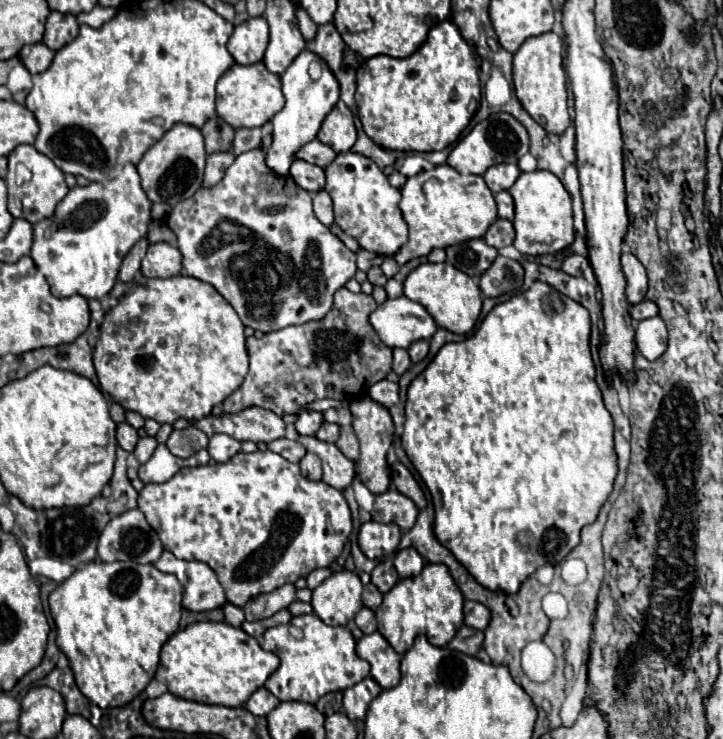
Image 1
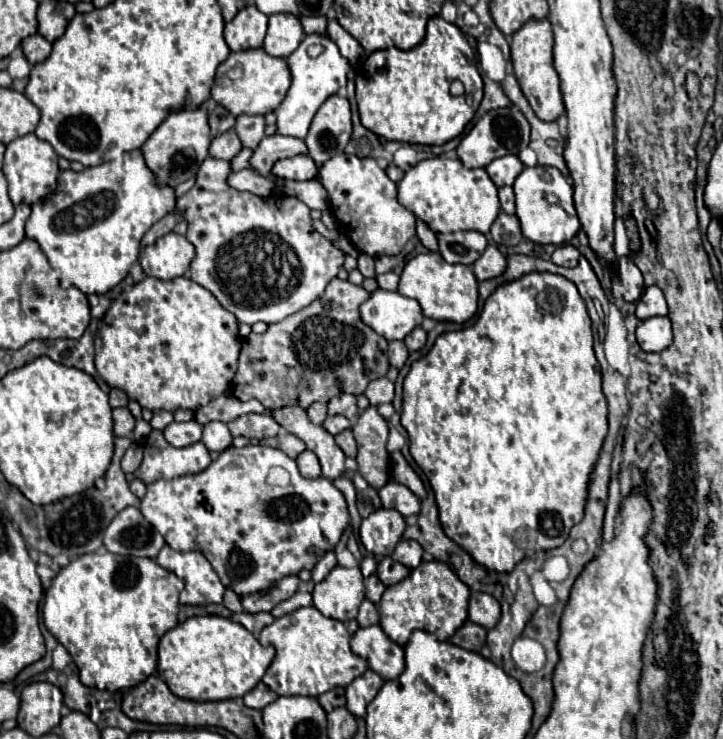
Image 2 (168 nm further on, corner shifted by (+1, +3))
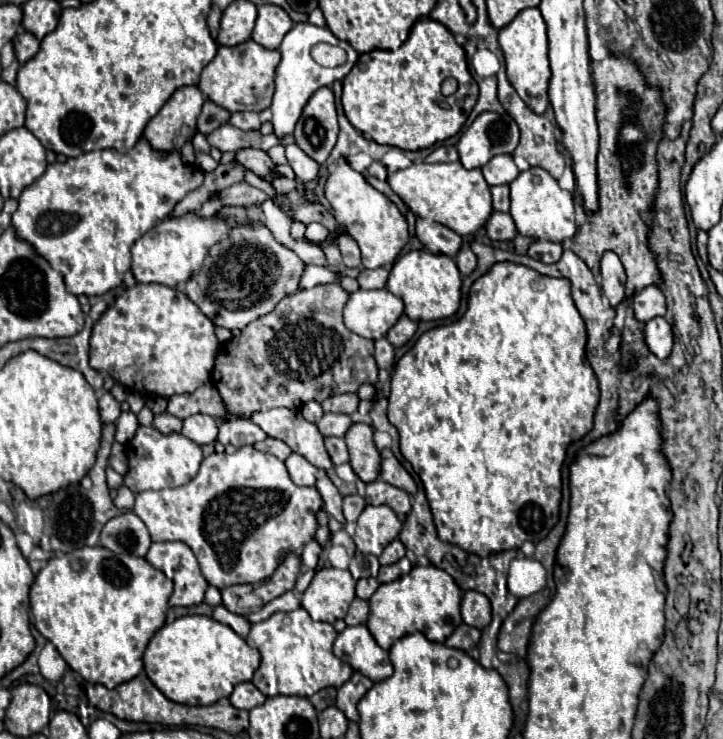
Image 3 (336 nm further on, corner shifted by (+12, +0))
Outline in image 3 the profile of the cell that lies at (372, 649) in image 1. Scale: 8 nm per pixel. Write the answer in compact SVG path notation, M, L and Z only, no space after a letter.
M364 624L346 626L334 642L334 654L374 682L392 676L388 652L376 644Z

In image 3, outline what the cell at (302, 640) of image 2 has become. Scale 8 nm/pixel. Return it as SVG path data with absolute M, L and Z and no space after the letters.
M304 608L292 612L276 612L268 620L252 624L246 642L262 656L260 668L254 672L252 684L264 696L294 694L312 696L322 688L340 688L352 676L352 666L332 654L332 644L338 632L328 622L316 622Z

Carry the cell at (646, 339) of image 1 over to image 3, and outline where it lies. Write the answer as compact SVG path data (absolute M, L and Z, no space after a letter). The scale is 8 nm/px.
M658 316L658 318L652 318L650 322L646 322L644 336L646 336L648 348L658 358L668 358L670 356L672 344L674 344L674 334L672 334L672 326L664 318Z

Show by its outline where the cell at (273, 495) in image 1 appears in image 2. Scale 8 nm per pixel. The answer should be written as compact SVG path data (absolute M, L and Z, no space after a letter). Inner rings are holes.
M249 445L243 463L243 449L227 447L207 469L195 475L181 475L171 481L155 481L147 485L147 493L141 499L141 513L155 525L155 529L165 537L167 545L175 551L201 551L221 583L235 591L237 595L253 595L267 591L273 583L287 575L297 575L301 569L313 569L315 563L331 551L345 527L349 525L349 511L343 493L325 477L305 479L301 477L295 459L287 457L281 449ZM281 467L289 473L289 485L271 485L267 483L269 471Z

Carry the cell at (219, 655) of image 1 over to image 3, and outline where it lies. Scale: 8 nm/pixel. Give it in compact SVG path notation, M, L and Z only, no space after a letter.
M182 616L176 618L172 624L164 624L148 642L148 648L144 652L144 670L150 678L150 682L164 692L172 702L200 706L200 704L214 704L220 698L228 698L236 684L252 680L256 668L260 666L260 652L256 648L250 648L232 628L226 624L220 624L208 616Z

